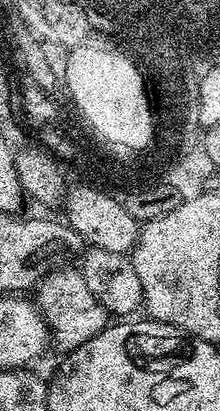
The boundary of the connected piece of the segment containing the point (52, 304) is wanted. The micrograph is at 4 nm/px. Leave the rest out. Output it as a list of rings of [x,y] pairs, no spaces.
[[[53,268],[35,287],[34,295],[34,304],[40,312],[40,318],[48,326],[51,340],[63,351],[82,347],[82,343],[94,339],[94,335],[101,333],[105,325],[109,324],[109,313],[104,310],[102,303],[98,303],[98,299],[94,299],[79,268]]]

